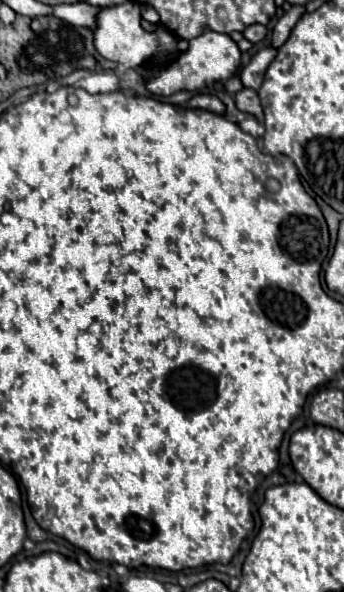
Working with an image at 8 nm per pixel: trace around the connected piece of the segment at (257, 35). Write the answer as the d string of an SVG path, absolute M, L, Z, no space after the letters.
M251 24L251 26L247 26L247 30L243 34L249 42L259 42L267 36L267 28L263 24Z

